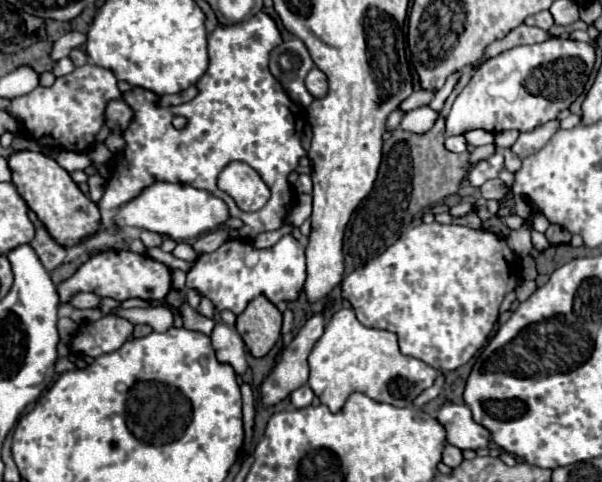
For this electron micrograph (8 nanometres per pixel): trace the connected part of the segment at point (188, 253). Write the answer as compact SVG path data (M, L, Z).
M178 243L176 249L172 251L172 255L178 257L178 259L184 259L184 261L194 261L194 259L198 257L198 253L196 253L196 251L192 249L192 245L188 245L188 243Z

